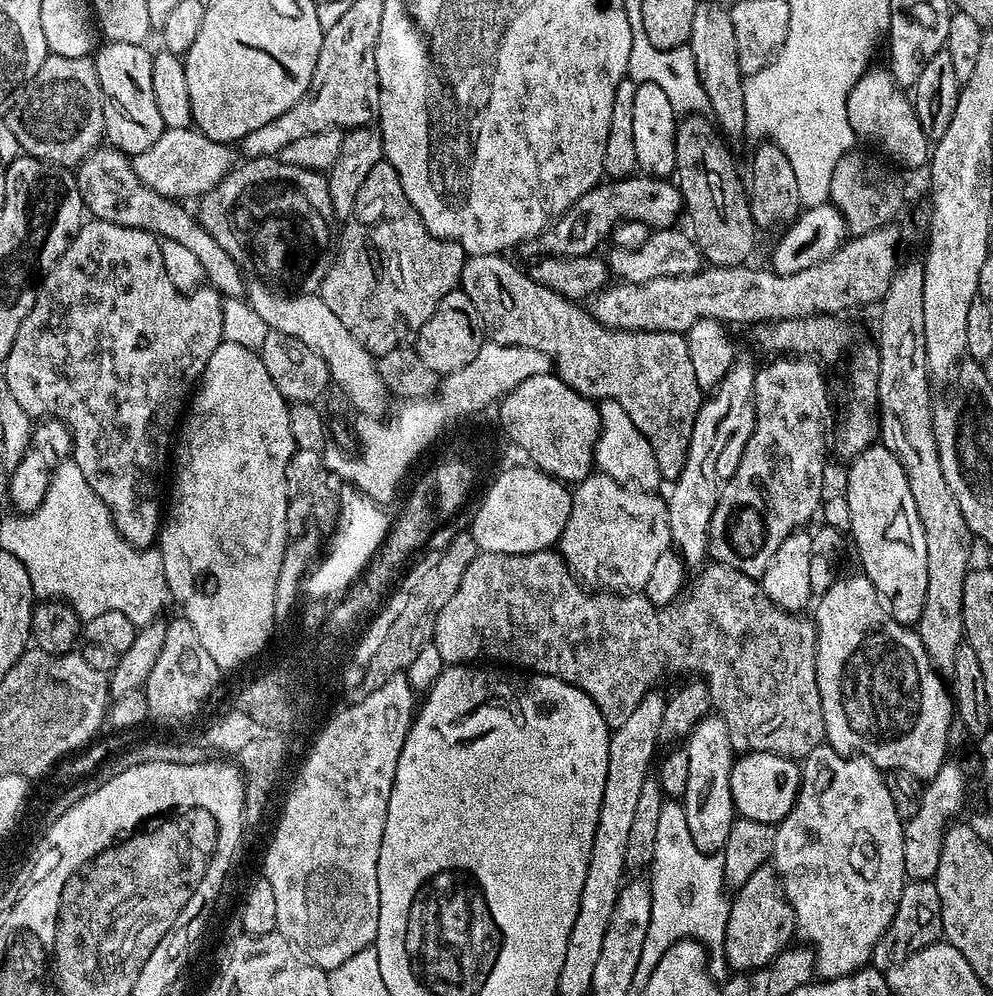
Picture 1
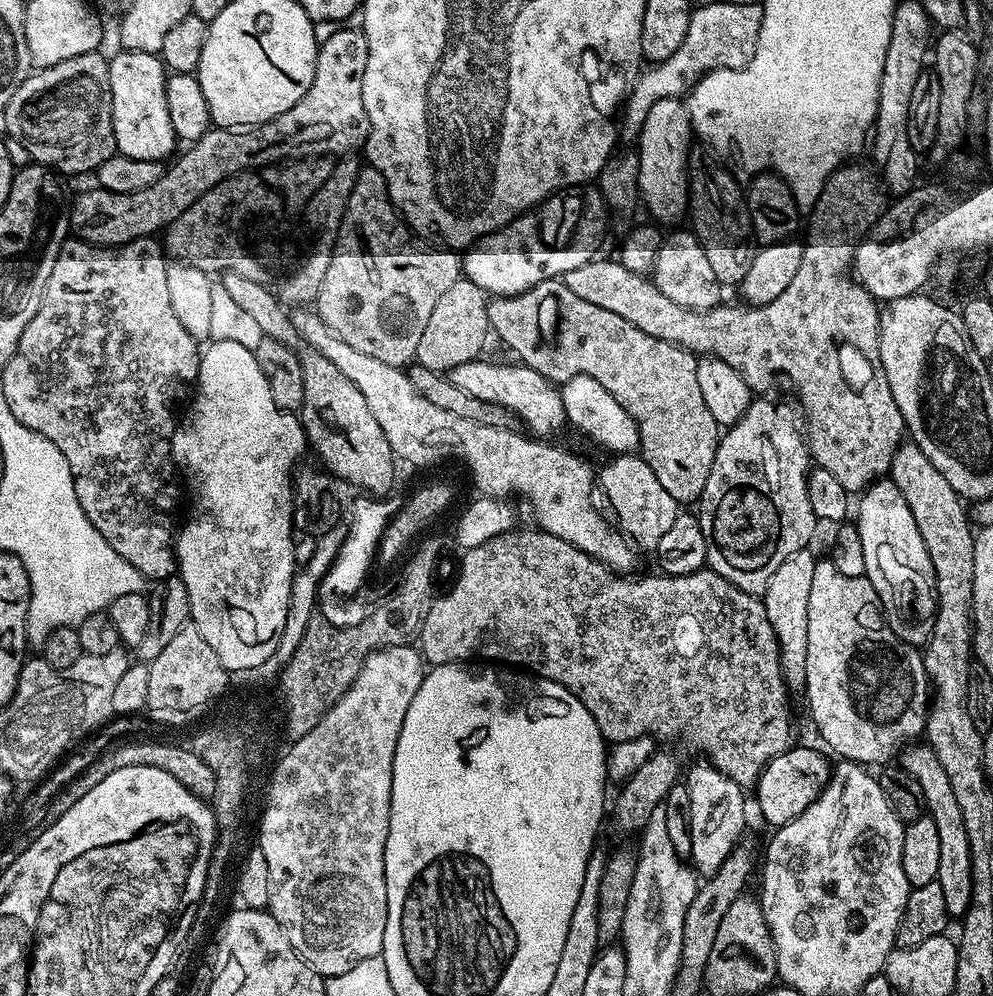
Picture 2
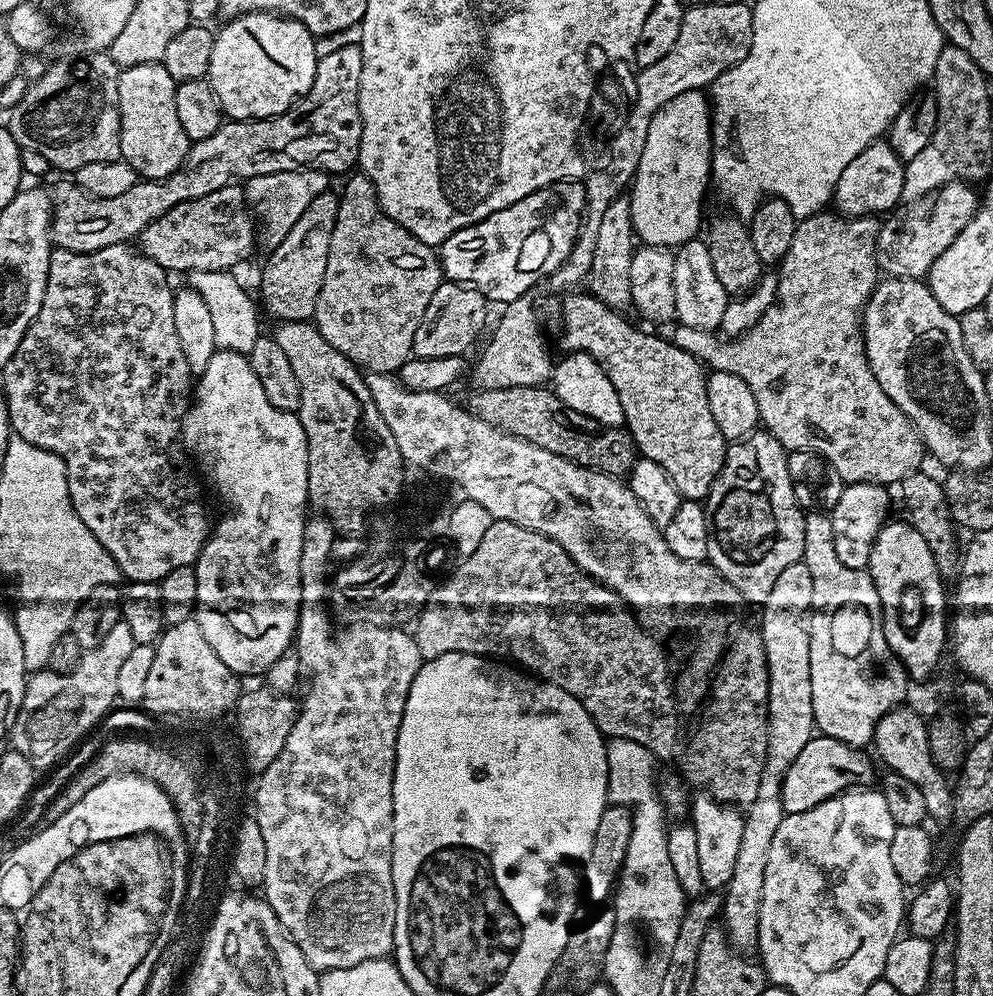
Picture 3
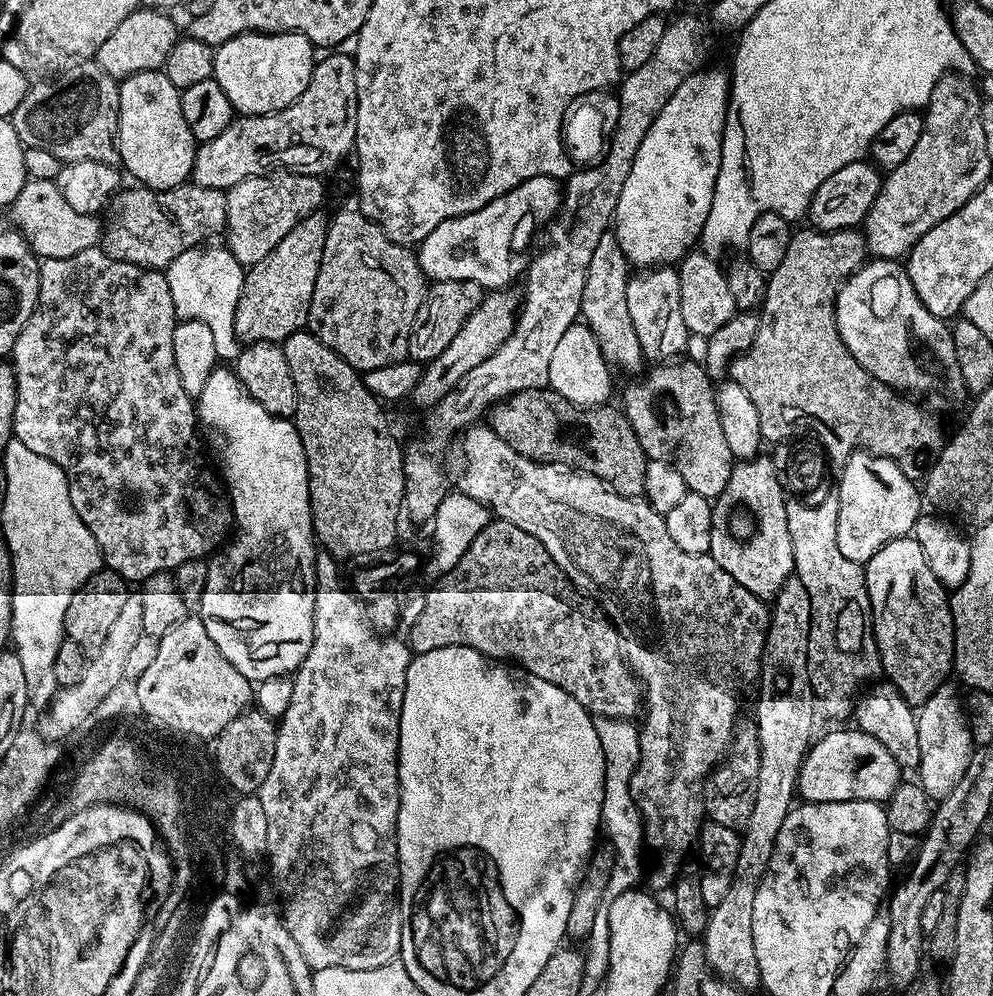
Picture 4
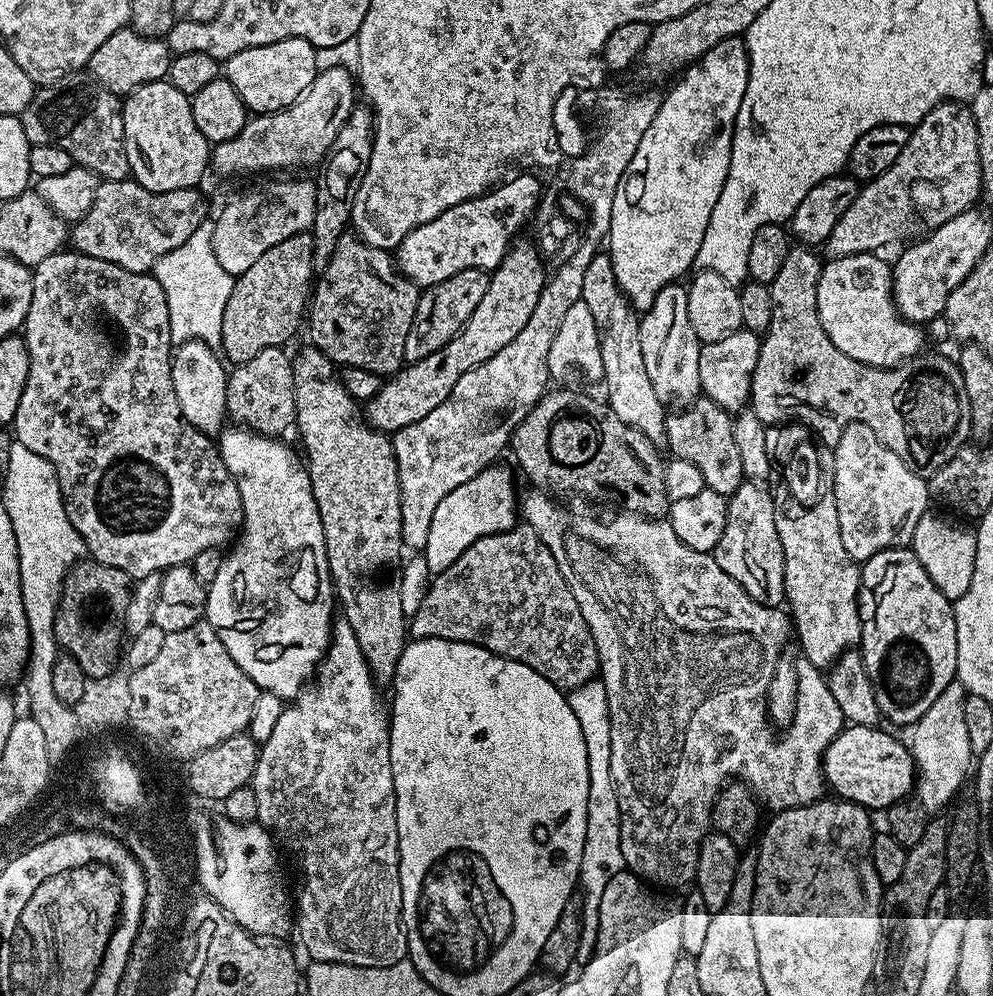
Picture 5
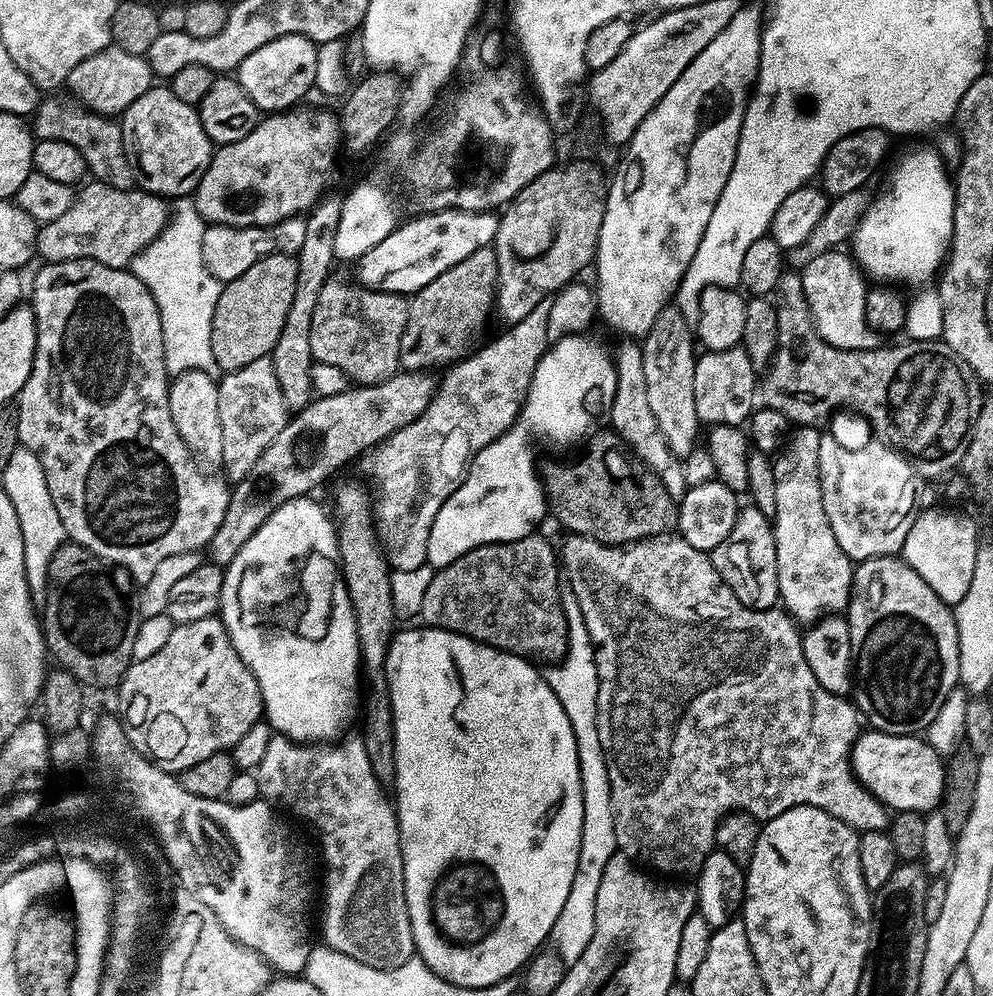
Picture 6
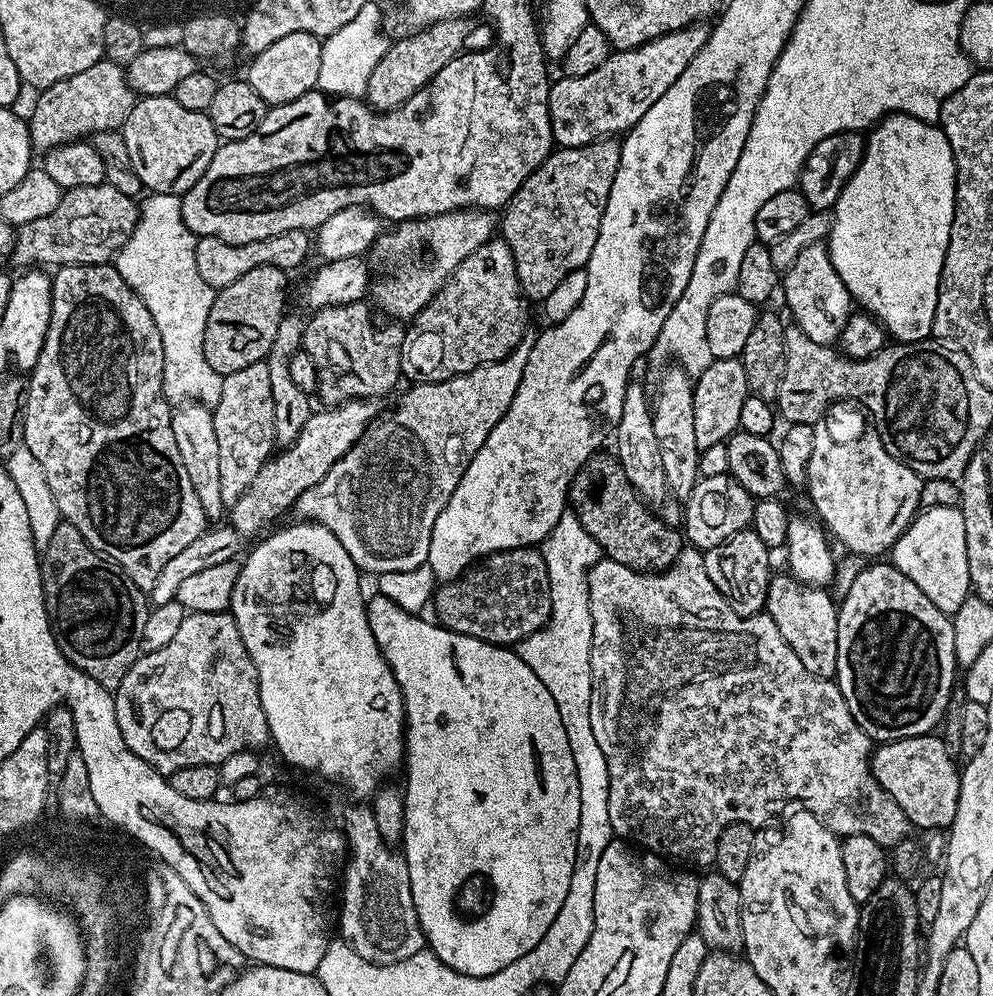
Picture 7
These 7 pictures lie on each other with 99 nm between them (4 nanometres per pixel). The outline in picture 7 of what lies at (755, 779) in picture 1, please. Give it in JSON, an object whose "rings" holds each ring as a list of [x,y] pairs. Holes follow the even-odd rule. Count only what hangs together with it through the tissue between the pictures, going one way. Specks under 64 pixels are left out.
{"rings":[[[936,734],[902,738],[881,743],[871,757],[874,778],[902,806],[909,825],[920,828],[947,830],[954,822],[958,810],[961,769],[957,761],[946,752],[941,737]]]}

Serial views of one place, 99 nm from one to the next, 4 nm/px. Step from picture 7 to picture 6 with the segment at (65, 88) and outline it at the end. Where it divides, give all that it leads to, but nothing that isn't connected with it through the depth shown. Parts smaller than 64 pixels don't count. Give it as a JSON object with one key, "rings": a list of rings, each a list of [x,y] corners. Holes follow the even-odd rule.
{"rings":[[[109,46],[98,50],[98,54],[90,54],[86,62],[78,62],[74,70],[70,70],[66,81],[71,95],[85,105],[91,106],[95,111],[113,118],[119,117],[142,94],[146,94],[154,86],[154,73],[147,59],[138,54],[117,46]]]}

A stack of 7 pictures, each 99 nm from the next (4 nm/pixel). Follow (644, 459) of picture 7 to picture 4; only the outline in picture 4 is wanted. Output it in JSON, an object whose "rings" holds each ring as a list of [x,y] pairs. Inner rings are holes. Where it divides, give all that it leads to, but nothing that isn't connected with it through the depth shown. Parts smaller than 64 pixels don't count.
{"rings":[[[609,230],[601,237],[593,251],[593,257],[590,258],[590,267],[582,290],[580,316],[595,334],[603,358],[611,367],[639,373],[643,369],[644,359],[641,343],[638,342],[634,322],[631,321],[630,310],[627,307],[626,286],[629,275],[630,265],[622,253],[621,244],[617,242],[615,233]]]}

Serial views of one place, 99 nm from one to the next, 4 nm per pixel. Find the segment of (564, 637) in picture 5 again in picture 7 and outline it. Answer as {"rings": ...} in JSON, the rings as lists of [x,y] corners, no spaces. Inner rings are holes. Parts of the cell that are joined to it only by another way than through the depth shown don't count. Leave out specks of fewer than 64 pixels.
{"rings":[[[539,547],[507,548],[501,552],[492,552],[483,557],[459,579],[441,583],[435,589],[434,606],[436,604],[435,619],[443,627],[452,632],[461,632],[479,640],[501,646],[516,646],[530,634],[539,632],[547,625],[550,618],[550,578],[546,570],[544,553]]]}

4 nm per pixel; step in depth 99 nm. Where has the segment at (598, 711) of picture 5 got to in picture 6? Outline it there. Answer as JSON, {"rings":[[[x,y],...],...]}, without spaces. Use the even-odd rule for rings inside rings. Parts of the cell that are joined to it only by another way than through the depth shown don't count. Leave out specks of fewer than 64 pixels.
{"rings":[[[570,590],[560,598],[568,623],[568,653],[549,672],[546,672],[548,685],[554,690],[558,702],[562,702],[562,710],[566,710],[566,718],[570,718],[570,726],[574,730],[574,738],[578,746],[578,762],[582,778],[582,842],[578,854],[578,870],[574,874],[574,886],[570,886],[570,894],[566,894],[566,906],[562,906],[562,914],[558,914],[558,922],[554,922],[550,937],[551,947],[570,966],[586,950],[590,938],[594,938],[594,914],[598,898],[598,882],[602,882],[602,870],[606,870],[606,862],[617,855],[616,835],[614,834],[614,814],[612,813],[610,774],[605,759],[602,743],[599,742],[596,729],[596,710],[599,706],[599,678],[593,660],[593,646],[590,634],[583,621],[582,610]]]}

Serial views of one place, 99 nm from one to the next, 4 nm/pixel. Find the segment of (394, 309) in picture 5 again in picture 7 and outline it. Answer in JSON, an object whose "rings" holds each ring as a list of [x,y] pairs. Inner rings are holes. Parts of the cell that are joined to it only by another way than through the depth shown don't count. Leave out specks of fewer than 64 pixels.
{"rings":[[[357,302],[317,308],[313,315],[316,317],[305,323],[302,348],[316,367],[318,396],[325,400],[325,405],[342,404],[346,400],[381,398],[396,383],[401,383],[400,345],[405,329],[396,322],[392,322],[389,328],[372,328],[368,319],[373,309],[368,309],[366,305]]]}

